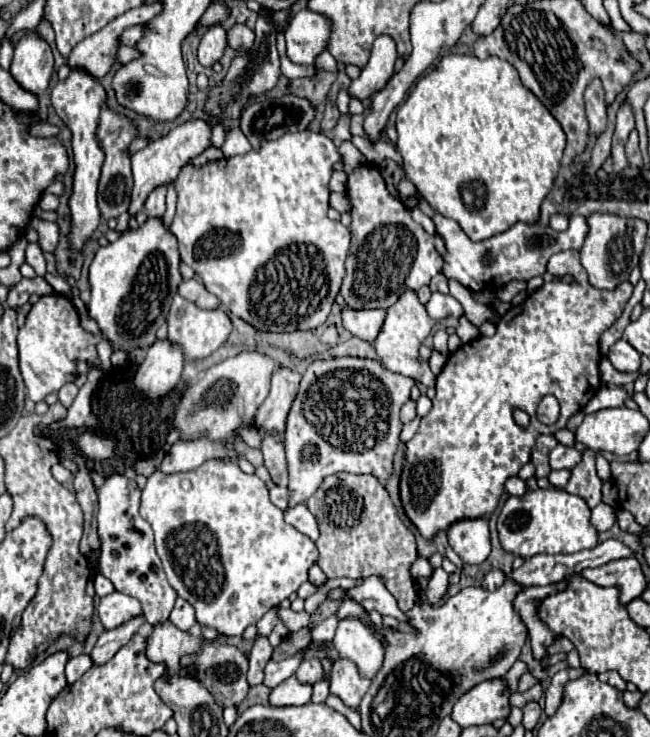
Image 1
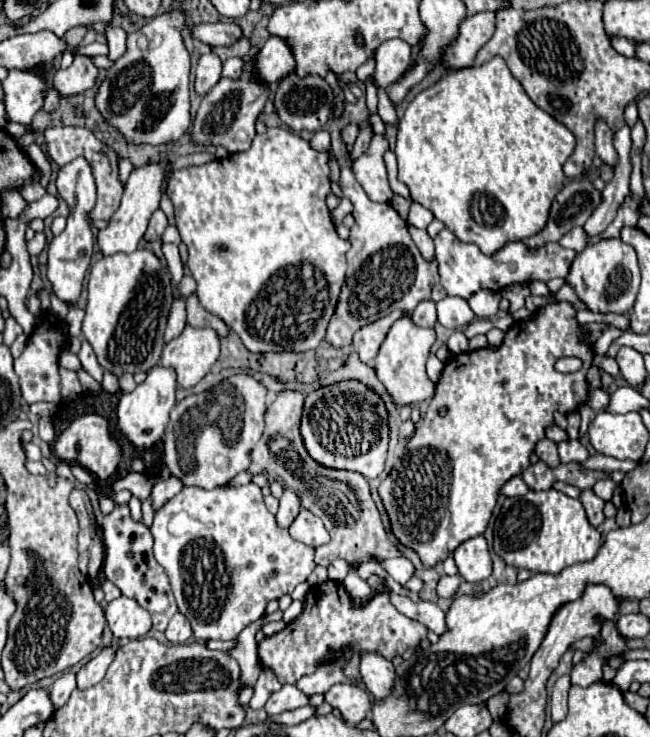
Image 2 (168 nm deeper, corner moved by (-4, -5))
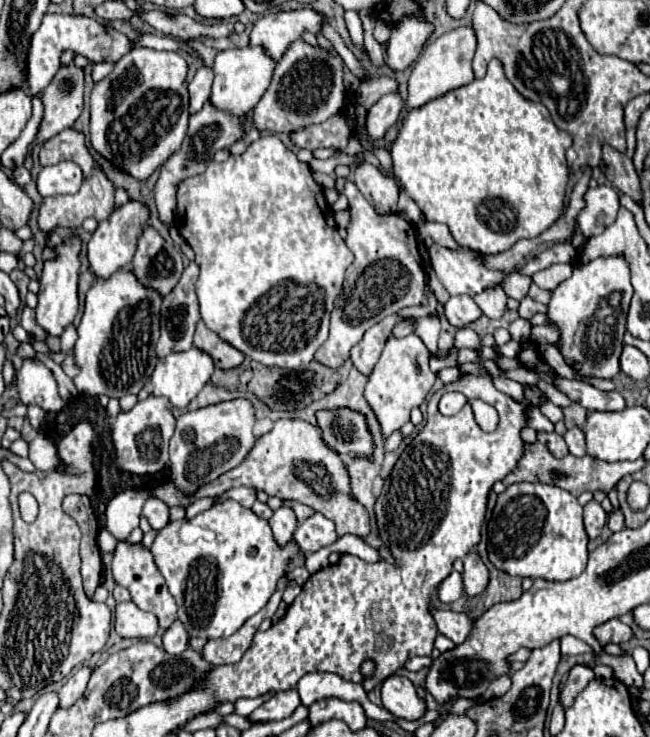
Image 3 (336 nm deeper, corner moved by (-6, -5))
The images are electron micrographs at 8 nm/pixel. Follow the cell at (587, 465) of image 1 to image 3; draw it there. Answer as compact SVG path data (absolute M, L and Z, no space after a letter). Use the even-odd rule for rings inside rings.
M597 500L585 504L585 530L591 540L595 540L601 534L605 524L607 524L607 512L601 508L601 504Z

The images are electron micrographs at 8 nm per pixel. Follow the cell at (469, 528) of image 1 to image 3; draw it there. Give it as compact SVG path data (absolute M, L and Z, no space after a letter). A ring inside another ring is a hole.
M471 550L465 558L463 558L463 564L465 564L465 572L463 572L463 584L465 584L465 592L469 596L477 596L485 590L487 582L489 582L489 570L487 566L483 564L481 556L477 550Z

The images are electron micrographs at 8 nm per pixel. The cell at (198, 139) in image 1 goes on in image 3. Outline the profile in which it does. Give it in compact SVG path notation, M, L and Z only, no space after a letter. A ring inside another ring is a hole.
M129 200L123 206L119 206L111 216L109 224L99 224L97 230L93 232L89 244L87 244L87 258L91 262L91 270L97 278L109 278L113 272L121 268L131 268L133 254L137 248L137 240L143 234L143 228L149 220L149 206L139 202L139 200Z

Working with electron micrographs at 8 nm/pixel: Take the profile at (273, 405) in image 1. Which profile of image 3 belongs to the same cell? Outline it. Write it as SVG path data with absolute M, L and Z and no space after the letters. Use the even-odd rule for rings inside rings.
M279 418L273 428L257 440L245 462L233 468L233 472L225 472L217 480L209 482L193 496L185 498L173 488L173 484L161 484L153 490L153 494L169 506L189 506L201 496L219 496L235 486L253 486L257 490L265 490L269 496L279 496L281 500L295 500L311 506L313 510L335 522L337 538L343 538L345 534L365 538L371 532L369 512L353 498L349 472L345 470L343 460L325 446L317 428L301 418Z

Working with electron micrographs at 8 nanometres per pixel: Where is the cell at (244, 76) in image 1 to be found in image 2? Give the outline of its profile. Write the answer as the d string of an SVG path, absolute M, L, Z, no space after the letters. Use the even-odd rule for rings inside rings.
M221 78L213 86L213 90L203 96L199 104L199 110L195 114L193 128L191 128L191 142L197 146L225 146L229 152L247 150L255 136L255 120L267 102L267 90L269 90L267 86L259 86L259 82L247 82L247 78L243 78L243 82L227 82L227 78Z

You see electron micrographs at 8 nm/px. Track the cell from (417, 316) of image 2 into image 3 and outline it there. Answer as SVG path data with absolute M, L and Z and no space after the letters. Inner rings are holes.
M405 318L393 328L393 336L407 336L415 332L415 318Z

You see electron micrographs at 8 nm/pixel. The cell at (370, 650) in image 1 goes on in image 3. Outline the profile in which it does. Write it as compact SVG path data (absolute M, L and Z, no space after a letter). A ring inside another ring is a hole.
M389 676L381 684L383 706L397 718L417 720L425 714L425 702L419 700L413 682L407 676Z

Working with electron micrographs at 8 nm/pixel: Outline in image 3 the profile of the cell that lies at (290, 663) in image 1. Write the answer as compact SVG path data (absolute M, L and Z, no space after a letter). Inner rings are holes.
M267 692L263 696L257 696L257 698L241 698L235 702L235 714L241 714L241 716L249 716L255 708L259 708L263 702L267 702L275 692Z

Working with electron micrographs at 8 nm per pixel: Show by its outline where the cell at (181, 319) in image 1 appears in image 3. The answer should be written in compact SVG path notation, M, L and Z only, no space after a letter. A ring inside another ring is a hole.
M195 346L181 354L167 354L159 358L151 376L153 394L167 396L173 406L185 408L209 382L213 370L213 358Z

